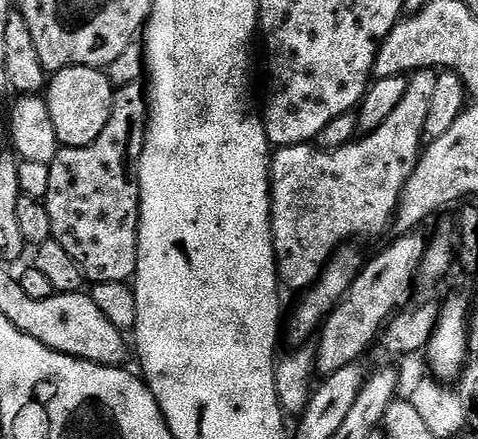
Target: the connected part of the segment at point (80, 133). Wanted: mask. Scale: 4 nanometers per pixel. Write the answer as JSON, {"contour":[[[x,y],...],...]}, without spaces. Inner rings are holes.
{"contour":[[[68,67],[53,74],[44,90],[48,115],[52,115],[52,127],[56,127],[59,146],[88,147],[100,139],[100,131],[108,127],[108,119],[114,110],[115,86],[102,69],[92,67]]]}

